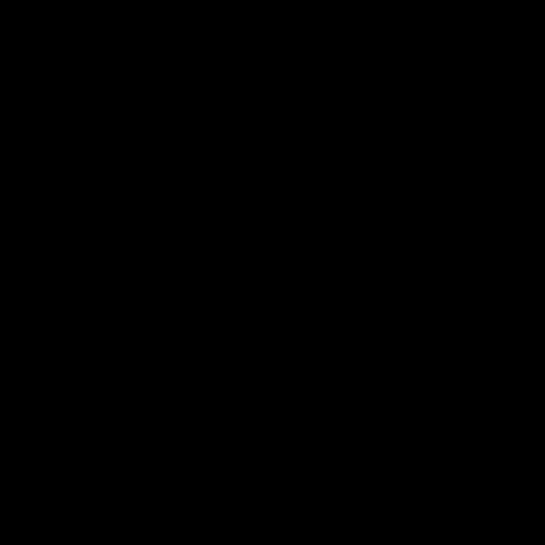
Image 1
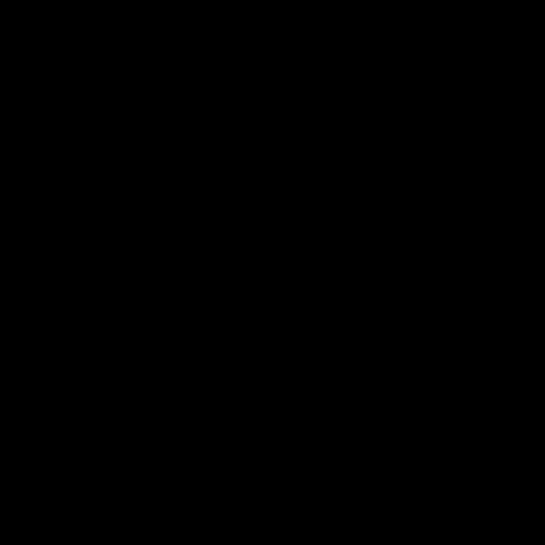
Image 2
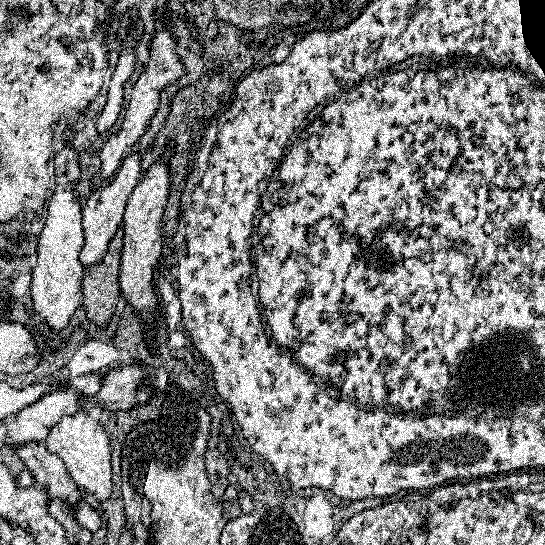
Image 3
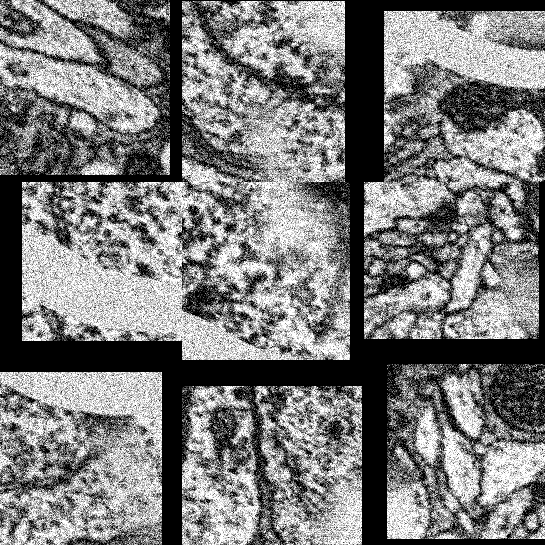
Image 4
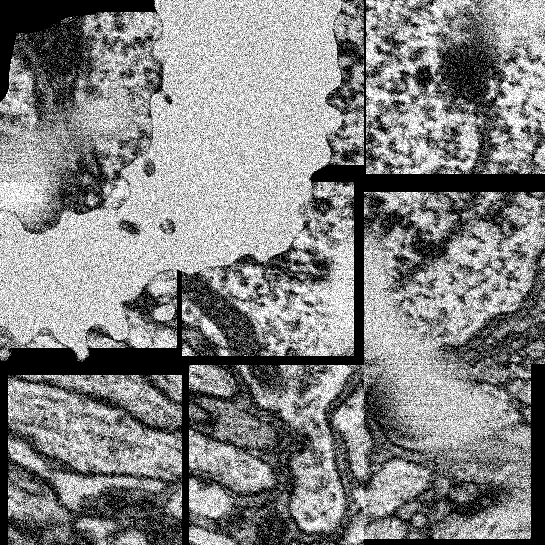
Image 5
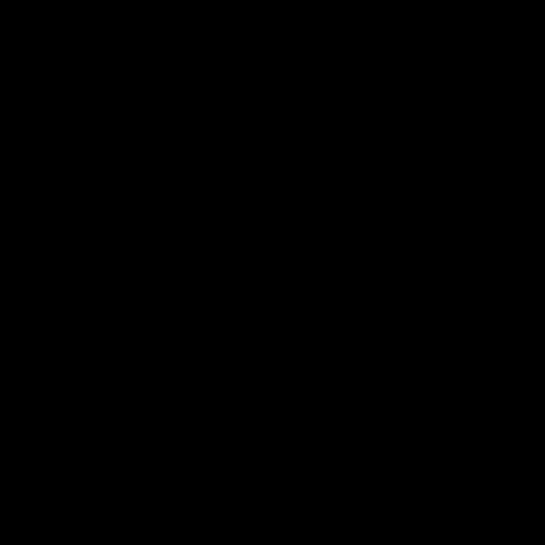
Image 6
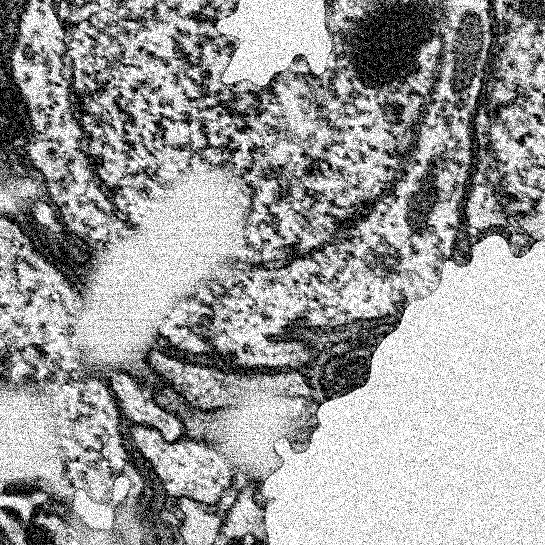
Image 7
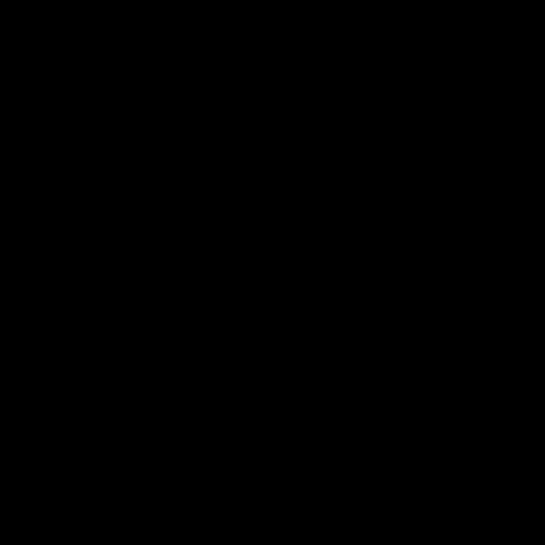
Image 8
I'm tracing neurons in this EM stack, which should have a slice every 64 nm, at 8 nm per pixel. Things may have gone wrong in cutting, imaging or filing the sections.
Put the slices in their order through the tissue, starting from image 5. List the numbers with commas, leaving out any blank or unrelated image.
5, 4, 3, 7

